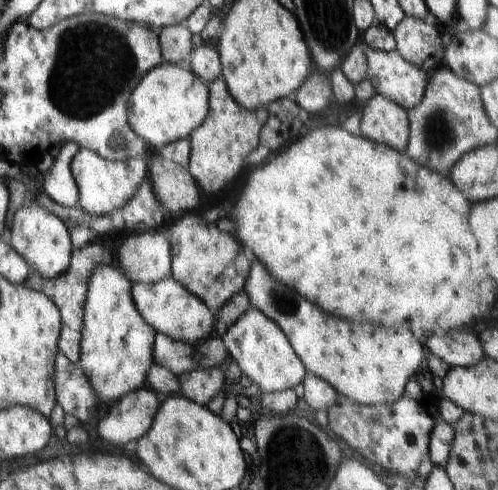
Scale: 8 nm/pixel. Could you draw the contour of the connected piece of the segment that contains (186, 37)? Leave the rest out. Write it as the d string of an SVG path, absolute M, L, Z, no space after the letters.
M185 23L164 26L158 30L158 36L163 62L177 63L181 60L190 60L193 50L192 34Z

